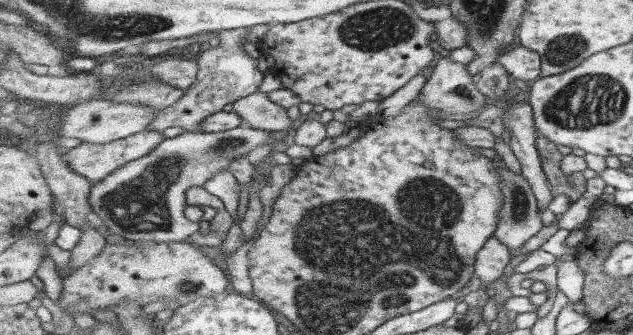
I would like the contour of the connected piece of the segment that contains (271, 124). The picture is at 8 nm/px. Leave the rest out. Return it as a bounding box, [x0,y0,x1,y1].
[234,92,294,132]

